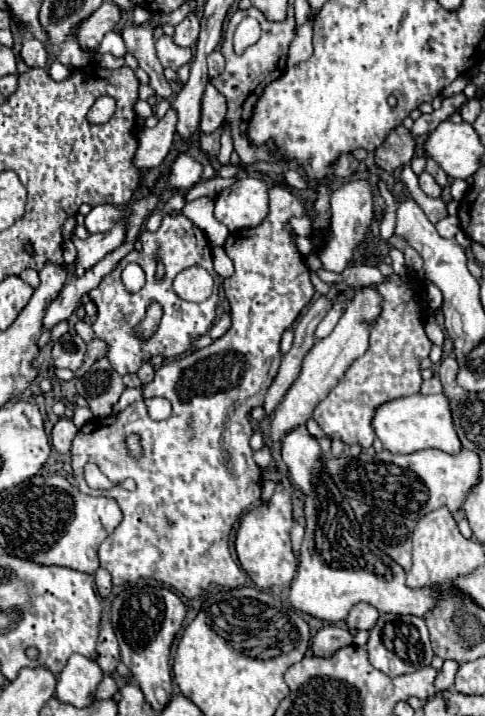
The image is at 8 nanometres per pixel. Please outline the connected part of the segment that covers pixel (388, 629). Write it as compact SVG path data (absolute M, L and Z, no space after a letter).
M381 614L377 624L369 630L367 652L369 652L369 662L377 670L385 672L391 678L415 672L419 668L425 668L433 660L433 648L431 648L431 642L429 642L429 632L427 632L425 620L419 618L419 616Z

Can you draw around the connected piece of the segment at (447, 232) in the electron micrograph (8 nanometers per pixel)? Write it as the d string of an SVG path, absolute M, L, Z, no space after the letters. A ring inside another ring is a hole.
M445 216L443 220L439 220L435 224L437 232L443 236L443 238L453 238L461 228L459 228L459 218L457 216Z

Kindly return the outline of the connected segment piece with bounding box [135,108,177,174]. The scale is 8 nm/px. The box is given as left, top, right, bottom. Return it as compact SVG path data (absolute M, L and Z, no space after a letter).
M169 108L155 128L143 128L139 136L139 148L135 154L135 166L143 172L159 166L171 150L177 124L177 110Z

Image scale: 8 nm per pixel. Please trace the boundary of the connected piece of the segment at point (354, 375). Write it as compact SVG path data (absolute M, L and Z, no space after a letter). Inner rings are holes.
M397 274L389 276L385 284L375 286L383 296L383 310L371 330L371 346L365 356L357 358L353 366L345 372L333 392L315 408L313 420L321 426L325 434L331 438L339 438L347 446L359 444L361 448L369 448L375 440L375 432L371 428L371 418L377 406L383 402L417 394L421 388L421 370L419 364L429 356L431 340L425 336L423 320L425 320L425 300L423 300L423 284L419 290L419 280L409 280L409 284L401 282Z

